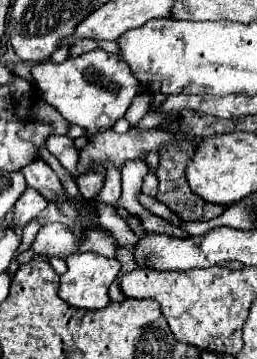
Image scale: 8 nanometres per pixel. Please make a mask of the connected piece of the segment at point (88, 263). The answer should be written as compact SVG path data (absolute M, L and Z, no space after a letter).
M76 252L66 258L66 272L60 276L58 296L68 302L70 306L84 308L84 310L100 310L110 304L108 286L116 278L120 270L120 262L116 258L106 258L96 252Z

